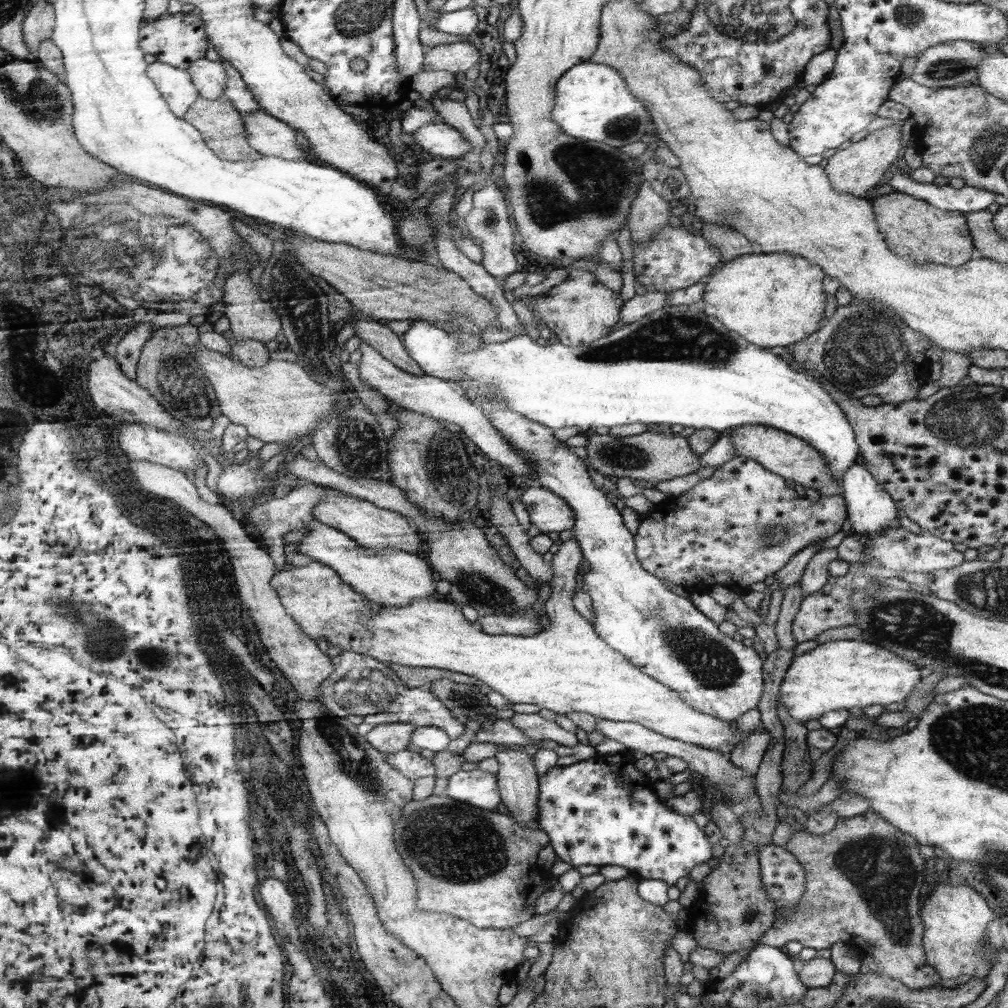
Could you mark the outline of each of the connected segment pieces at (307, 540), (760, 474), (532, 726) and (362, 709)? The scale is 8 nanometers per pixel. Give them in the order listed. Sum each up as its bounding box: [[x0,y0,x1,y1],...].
[[297,518,436,608],[635,455,847,593],[510,713,580,747],[319,651,465,739]]

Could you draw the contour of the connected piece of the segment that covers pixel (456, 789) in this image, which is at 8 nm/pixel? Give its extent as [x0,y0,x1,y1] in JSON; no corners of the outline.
[445,770,502,811]

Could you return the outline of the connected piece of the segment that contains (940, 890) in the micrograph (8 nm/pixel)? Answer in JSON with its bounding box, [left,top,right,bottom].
[920,883,994,979]

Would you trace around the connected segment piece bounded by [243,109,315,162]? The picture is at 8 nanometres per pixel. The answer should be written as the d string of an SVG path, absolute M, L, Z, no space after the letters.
M264 110L243 114L251 148L262 156L282 157L284 160L315 162L309 152L296 142L296 130L291 125Z

